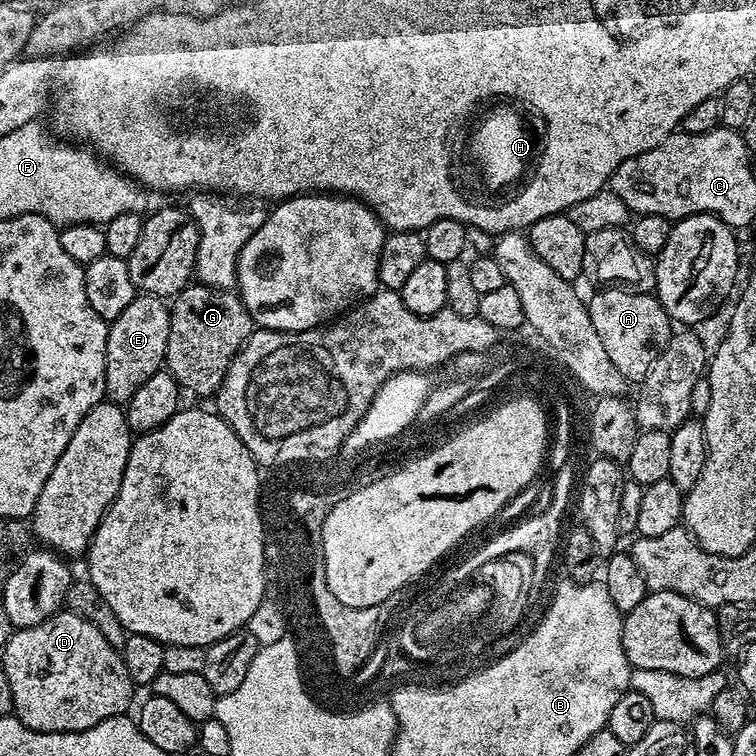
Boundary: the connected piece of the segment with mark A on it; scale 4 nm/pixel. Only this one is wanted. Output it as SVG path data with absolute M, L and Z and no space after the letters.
M605 288L596 290L586 307L602 346L606 346L606 354L610 354L610 362L618 366L625 381L642 381L674 333L673 321L668 319L660 301L652 294Z

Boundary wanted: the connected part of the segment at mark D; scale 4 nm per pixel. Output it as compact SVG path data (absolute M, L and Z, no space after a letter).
M61 610L46 622L29 628L17 628L2 649L2 671L10 678L14 693L14 715L30 730L38 732L85 732L106 718L125 715L132 704L134 685L119 651L86 618Z

